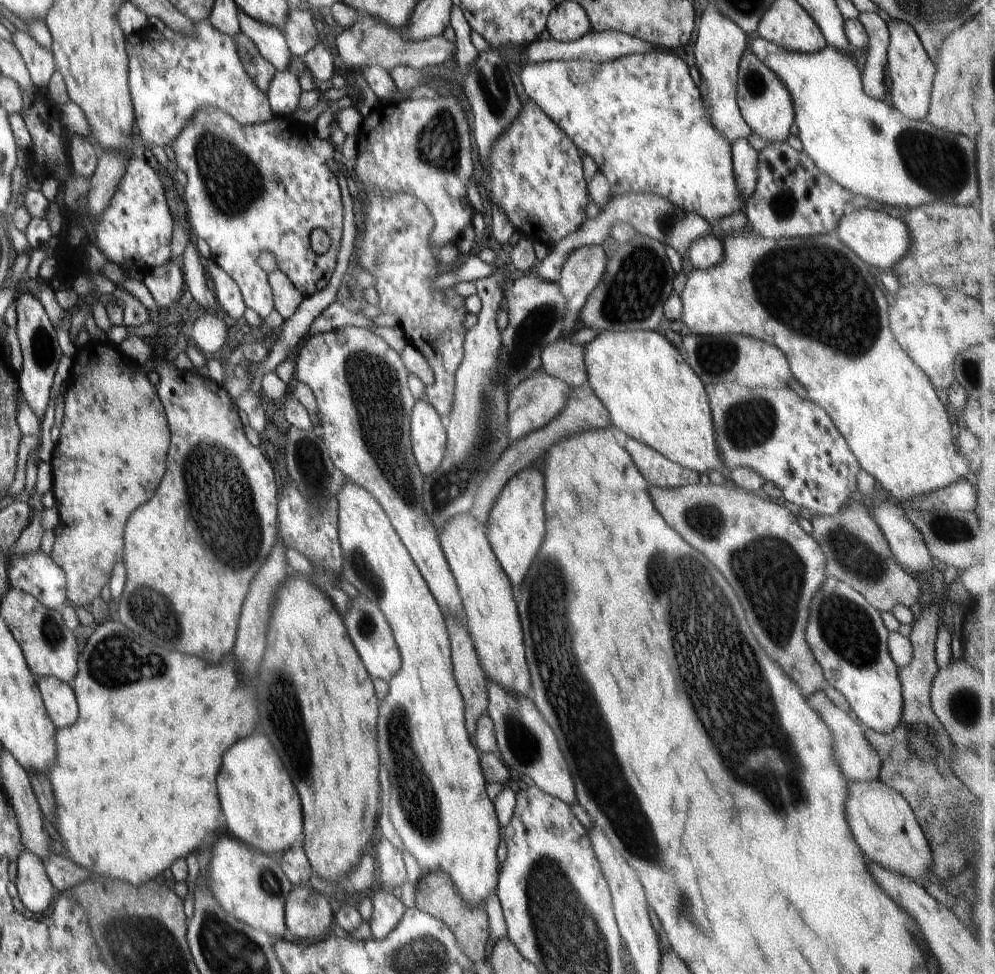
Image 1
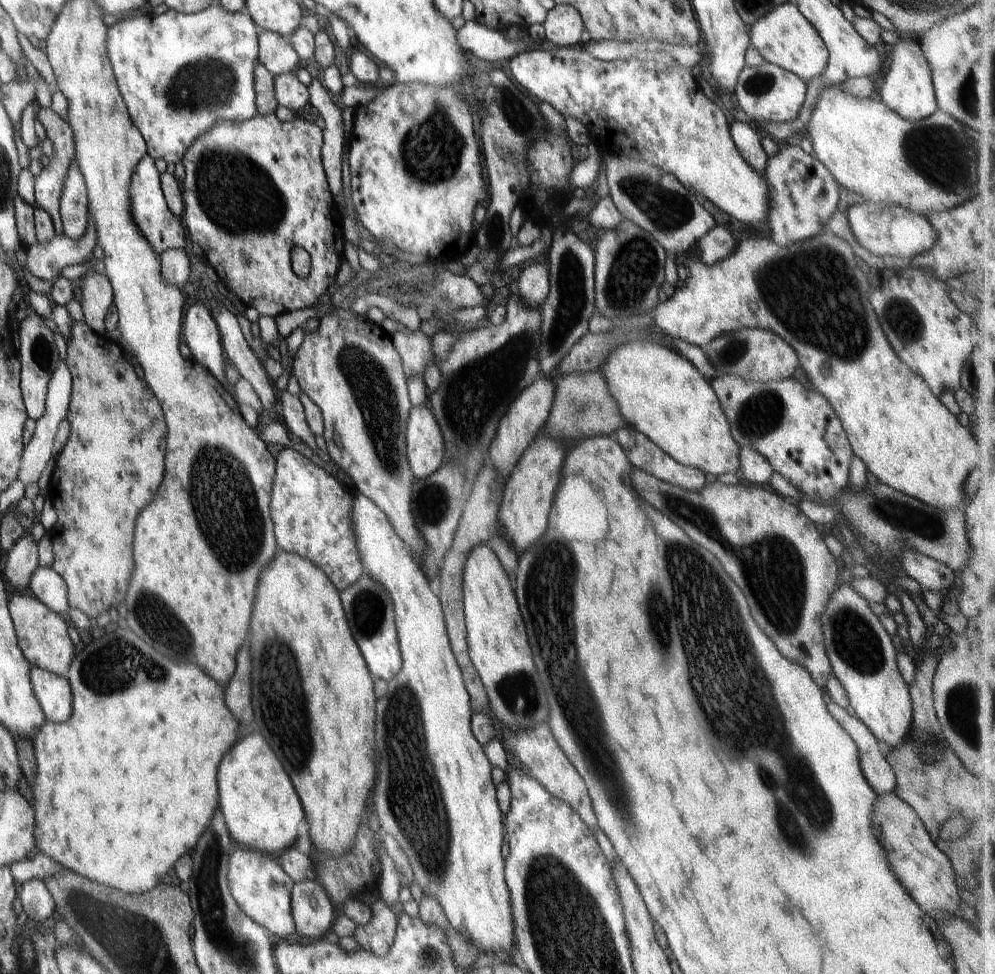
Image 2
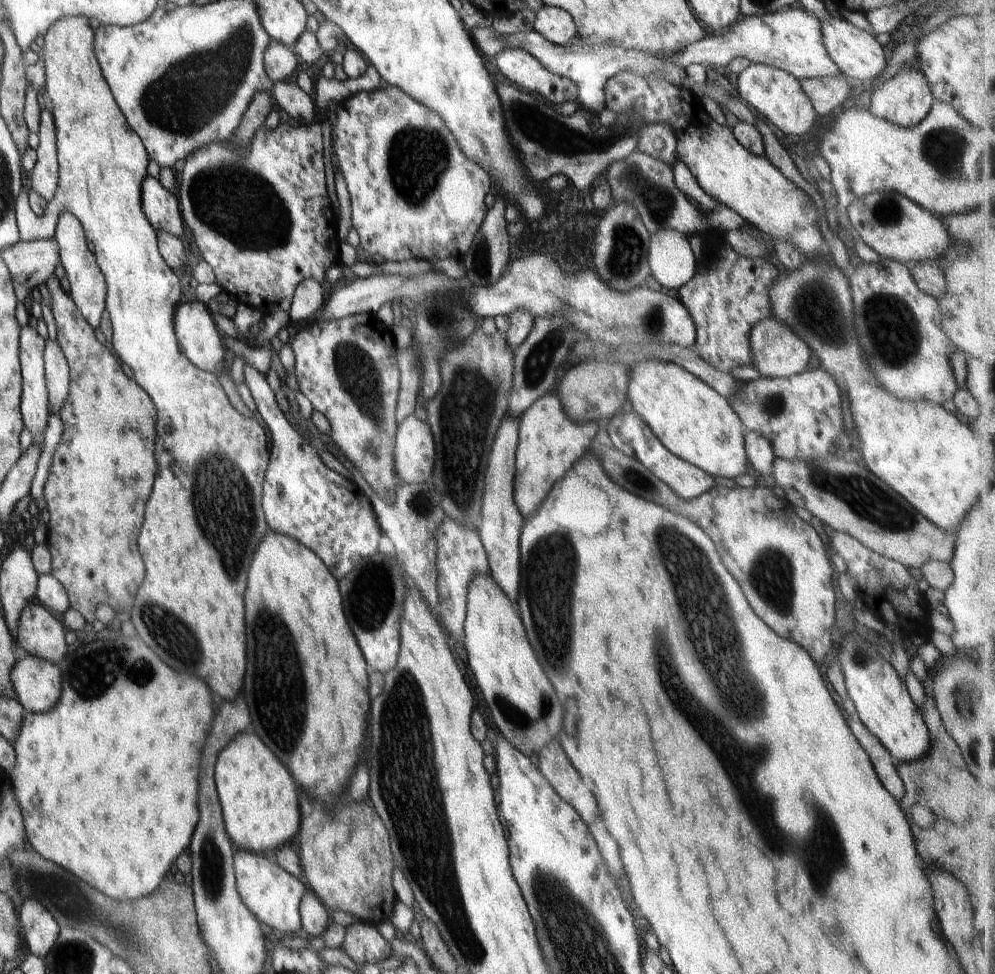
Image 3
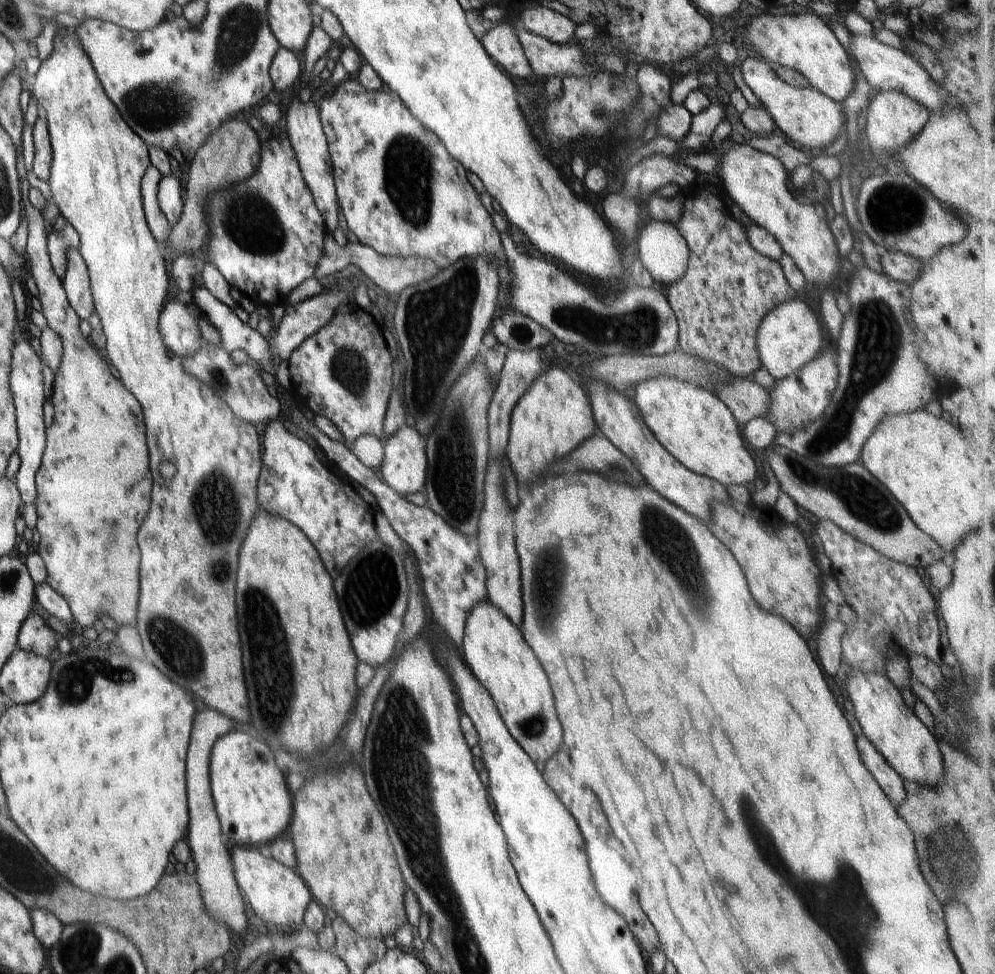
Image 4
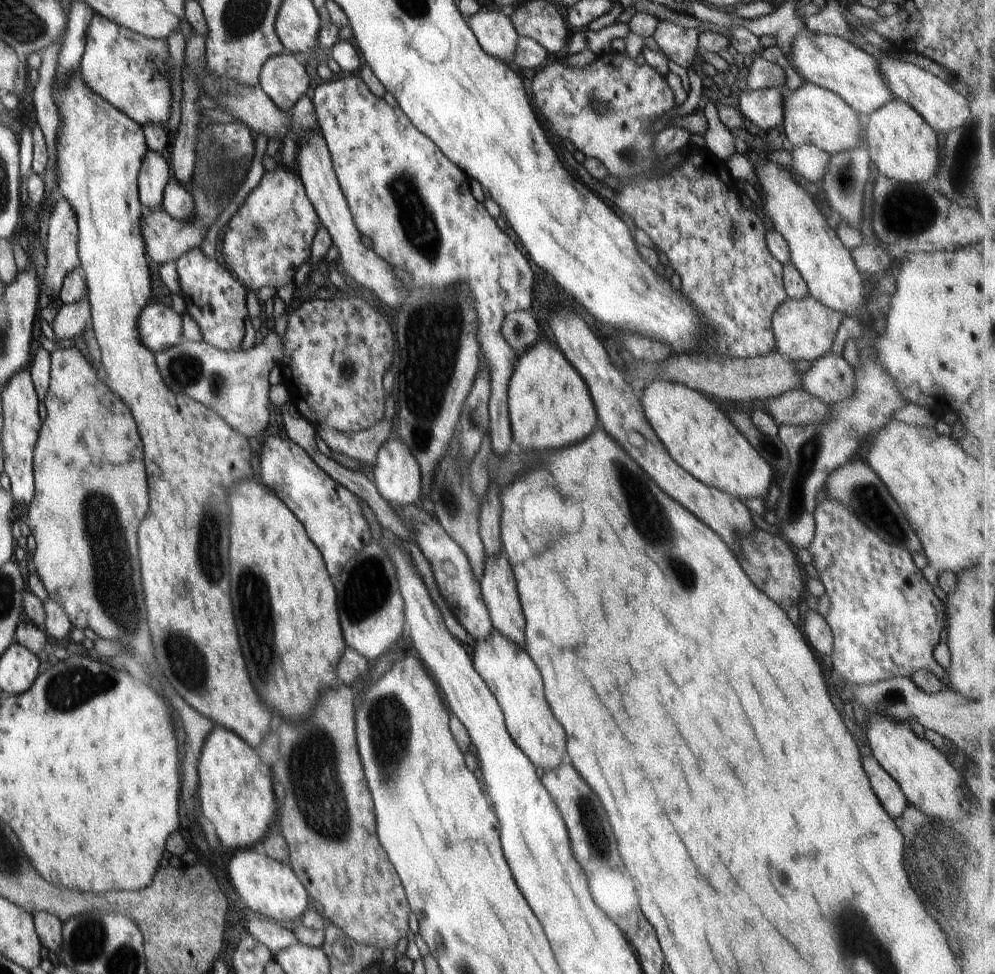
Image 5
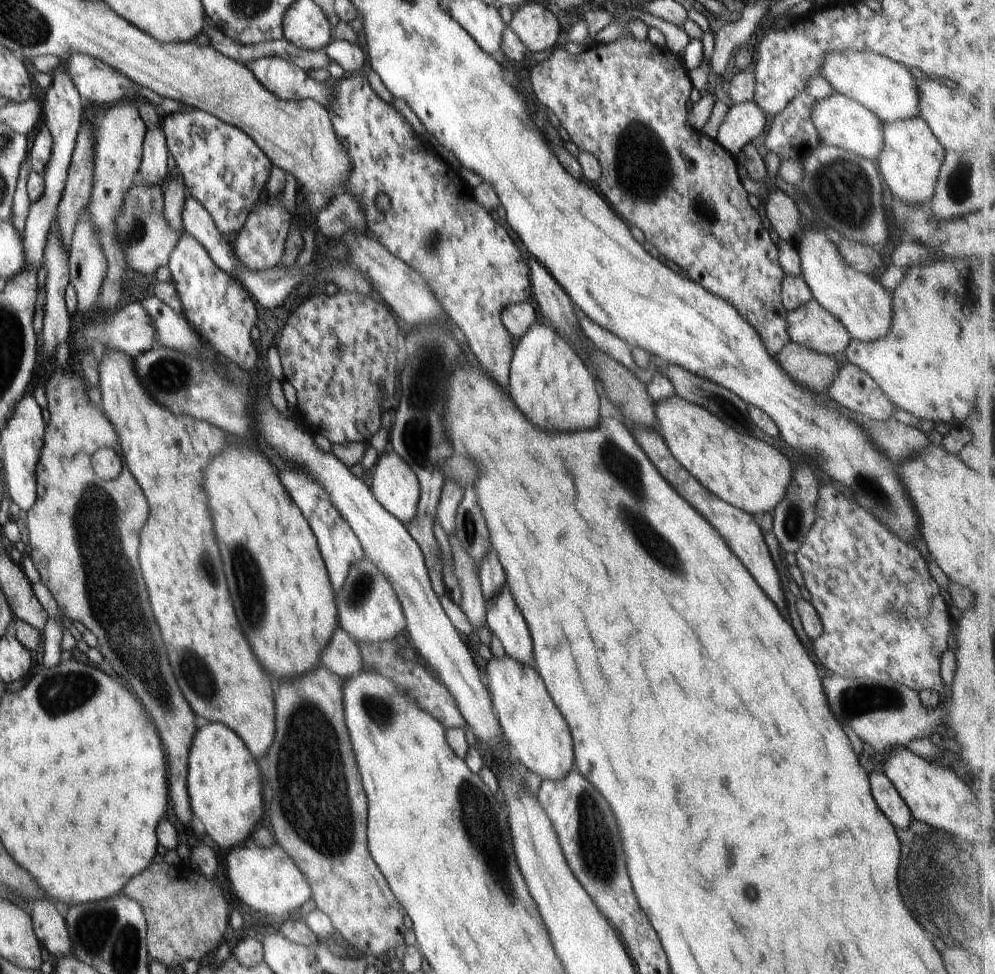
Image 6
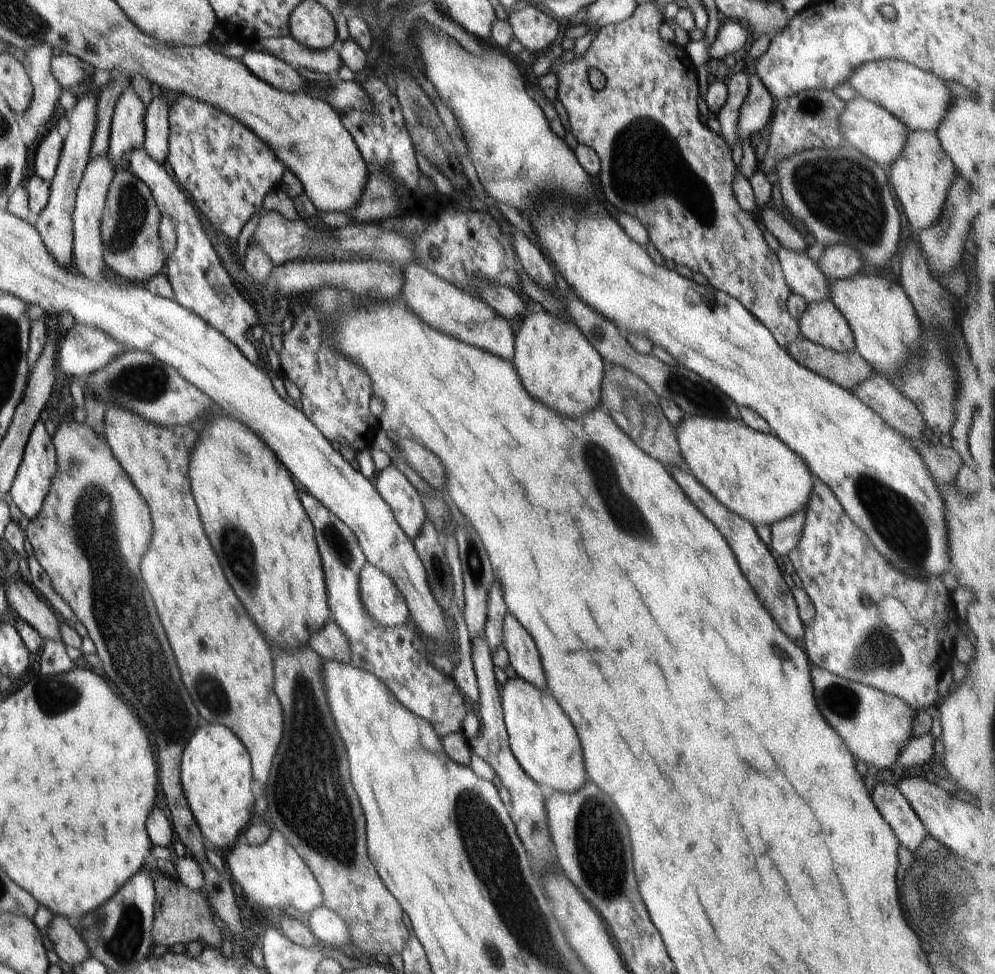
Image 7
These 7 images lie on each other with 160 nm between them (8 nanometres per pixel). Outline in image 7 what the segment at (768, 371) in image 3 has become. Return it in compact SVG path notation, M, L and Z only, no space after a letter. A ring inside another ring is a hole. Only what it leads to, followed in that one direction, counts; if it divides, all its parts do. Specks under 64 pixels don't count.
M830 301L808 304L797 323L800 334L814 344L841 353L857 350L846 319Z

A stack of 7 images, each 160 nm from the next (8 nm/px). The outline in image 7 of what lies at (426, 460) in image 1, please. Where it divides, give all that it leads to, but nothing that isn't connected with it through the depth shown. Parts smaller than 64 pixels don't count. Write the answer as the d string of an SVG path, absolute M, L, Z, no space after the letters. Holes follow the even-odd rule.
M393 464L376 471L374 488L392 509L398 526L413 542L427 517L421 495Z

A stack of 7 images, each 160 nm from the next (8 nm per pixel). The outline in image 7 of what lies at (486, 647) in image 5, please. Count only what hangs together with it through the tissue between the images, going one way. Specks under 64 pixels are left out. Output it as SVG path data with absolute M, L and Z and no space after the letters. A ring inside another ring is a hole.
M514 676L508 678L502 685L502 692L499 692L512 754L524 772L537 784L546 784L548 788L563 793L580 790L586 782L586 770L574 726L552 696L522 677Z

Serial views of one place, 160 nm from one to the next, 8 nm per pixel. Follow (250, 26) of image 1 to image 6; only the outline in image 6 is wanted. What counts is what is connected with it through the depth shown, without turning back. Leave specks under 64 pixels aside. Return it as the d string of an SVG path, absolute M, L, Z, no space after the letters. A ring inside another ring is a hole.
M262 57L245 62L250 72L279 99L297 101L312 99L323 107L333 99L333 83L320 83L310 78L305 70L292 61L280 57Z

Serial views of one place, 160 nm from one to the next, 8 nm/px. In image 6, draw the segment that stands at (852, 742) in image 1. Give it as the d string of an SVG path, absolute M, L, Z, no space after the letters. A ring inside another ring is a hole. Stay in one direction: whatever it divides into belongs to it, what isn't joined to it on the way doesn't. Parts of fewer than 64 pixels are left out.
M872 772L868 776L878 808L896 829L907 829L913 820L913 814L892 782L885 774L878 774L878 772Z

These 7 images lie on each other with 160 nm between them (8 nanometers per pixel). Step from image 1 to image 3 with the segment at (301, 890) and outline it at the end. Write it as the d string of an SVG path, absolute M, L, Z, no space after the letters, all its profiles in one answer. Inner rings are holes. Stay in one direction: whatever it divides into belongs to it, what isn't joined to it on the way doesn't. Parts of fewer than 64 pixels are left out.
M312 890L303 894L299 904L302 933L308 938L319 937L327 929L328 912L323 902Z

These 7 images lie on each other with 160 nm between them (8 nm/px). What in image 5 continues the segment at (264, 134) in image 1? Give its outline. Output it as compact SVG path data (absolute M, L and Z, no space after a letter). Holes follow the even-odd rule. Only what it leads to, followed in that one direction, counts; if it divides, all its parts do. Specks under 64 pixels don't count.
M277 166L272 172L265 171L260 184L248 194L228 224L229 231L224 234L222 242L224 266L249 290L261 290L266 286L280 289L286 284L292 284L298 268L310 259L312 242L320 224L320 218L305 194L302 180L294 174L292 168Z

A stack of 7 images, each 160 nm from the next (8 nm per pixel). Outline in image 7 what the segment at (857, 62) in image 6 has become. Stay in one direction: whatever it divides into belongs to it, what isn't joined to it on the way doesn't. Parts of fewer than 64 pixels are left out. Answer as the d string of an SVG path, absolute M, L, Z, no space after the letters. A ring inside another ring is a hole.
M884 59L867 62L853 70L850 86L869 101L875 102L890 111L898 120L912 130L934 131L941 124L942 117L949 110L954 96L938 75L926 71L915 61Z

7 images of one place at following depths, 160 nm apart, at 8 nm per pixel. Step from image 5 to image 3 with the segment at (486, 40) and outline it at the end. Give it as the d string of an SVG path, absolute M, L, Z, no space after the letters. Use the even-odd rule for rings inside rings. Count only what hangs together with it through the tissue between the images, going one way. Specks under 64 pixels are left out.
M506 49L495 56L496 64L510 82L530 92L538 92L554 105L564 102L579 103L576 84L563 76L549 73L530 53L520 49Z

